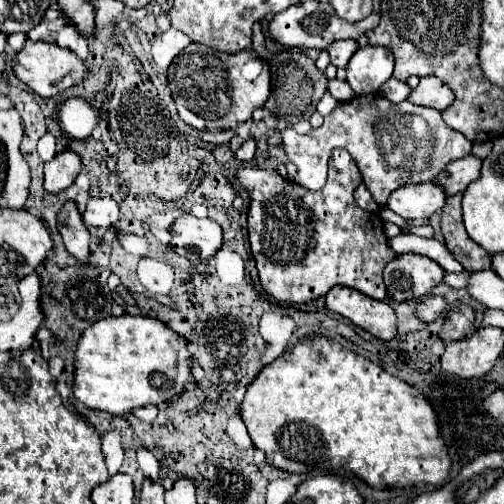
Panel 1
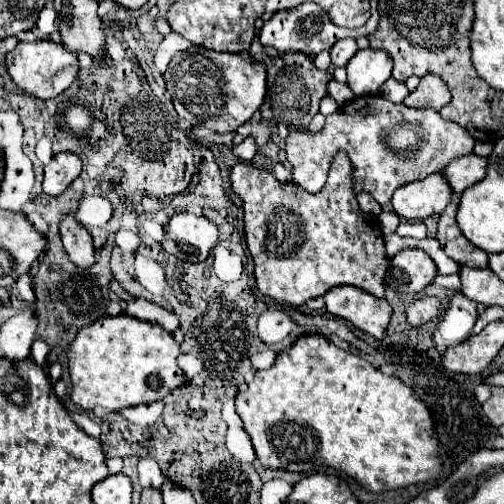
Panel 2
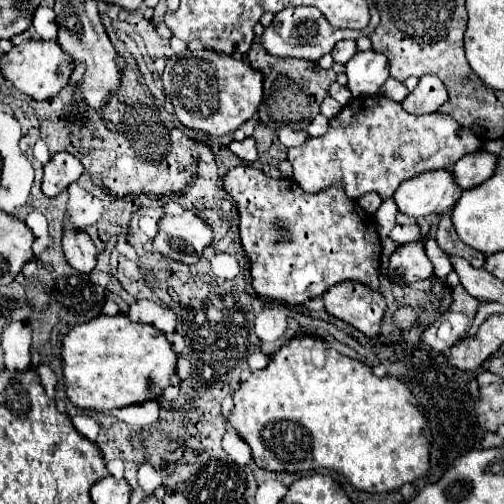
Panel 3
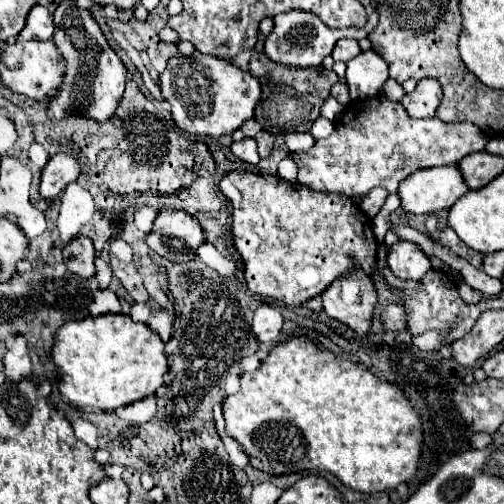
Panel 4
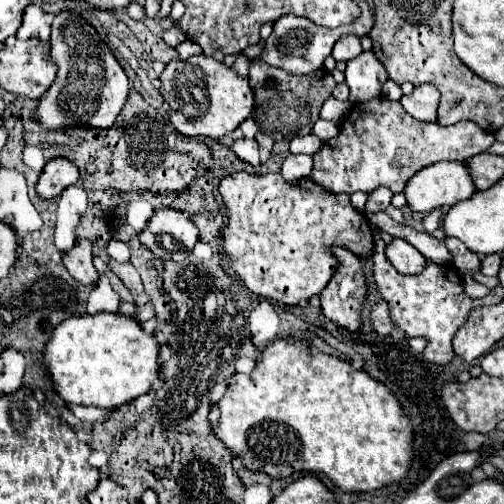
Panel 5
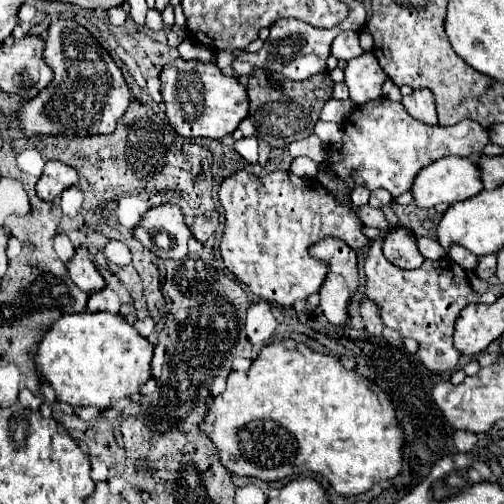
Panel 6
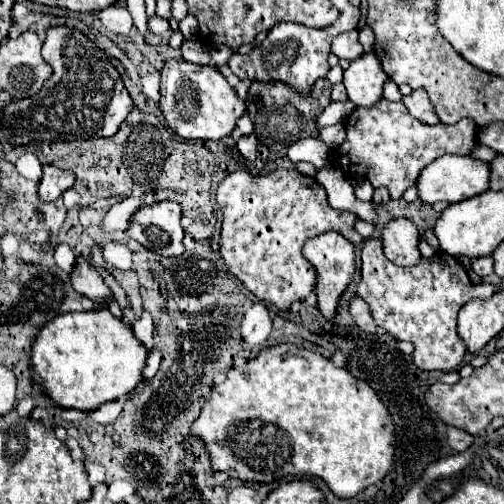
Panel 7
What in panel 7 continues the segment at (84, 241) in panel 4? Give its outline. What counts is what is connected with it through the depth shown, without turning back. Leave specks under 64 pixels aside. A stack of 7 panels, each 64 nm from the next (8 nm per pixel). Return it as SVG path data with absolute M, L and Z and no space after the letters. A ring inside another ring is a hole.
M80 258L74 272L72 272L72 286L78 294L90 298L98 308L104 308L112 300L110 288L104 284L102 276L96 272L94 266L88 264L88 260Z

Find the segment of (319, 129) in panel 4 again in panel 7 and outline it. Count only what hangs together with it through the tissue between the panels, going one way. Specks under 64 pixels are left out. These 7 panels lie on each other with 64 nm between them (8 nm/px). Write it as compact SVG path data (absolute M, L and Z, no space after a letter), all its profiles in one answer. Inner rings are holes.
M334 124L334 126L322 128L320 140L322 140L328 148L338 148L338 146L346 140L346 130L344 130L342 124Z

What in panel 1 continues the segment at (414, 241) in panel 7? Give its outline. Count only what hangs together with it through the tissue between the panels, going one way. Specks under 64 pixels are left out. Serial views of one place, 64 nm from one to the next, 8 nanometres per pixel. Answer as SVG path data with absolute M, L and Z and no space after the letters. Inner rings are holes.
M400 254L384 268L388 294L398 302L418 300L442 282L444 270L420 254Z

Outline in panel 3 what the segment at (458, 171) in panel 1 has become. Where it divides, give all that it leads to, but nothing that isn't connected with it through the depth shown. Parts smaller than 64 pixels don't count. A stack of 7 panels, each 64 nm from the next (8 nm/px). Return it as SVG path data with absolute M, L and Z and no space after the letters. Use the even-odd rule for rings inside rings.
M486 150L474 152L464 156L462 160L458 160L452 166L452 174L456 178L456 182L466 190L466 188L476 188L476 184L486 182L496 168L498 158Z

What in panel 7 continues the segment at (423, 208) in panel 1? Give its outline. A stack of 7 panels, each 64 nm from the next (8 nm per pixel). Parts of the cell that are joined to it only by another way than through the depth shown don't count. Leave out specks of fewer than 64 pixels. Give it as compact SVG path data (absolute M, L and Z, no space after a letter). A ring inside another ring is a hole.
M440 156L436 158L432 164L428 164L428 168L424 168L424 172L420 174L416 186L420 192L420 200L434 204L440 200L446 202L462 202L466 198L472 198L476 194L482 194L490 188L490 164L476 160L472 156Z

